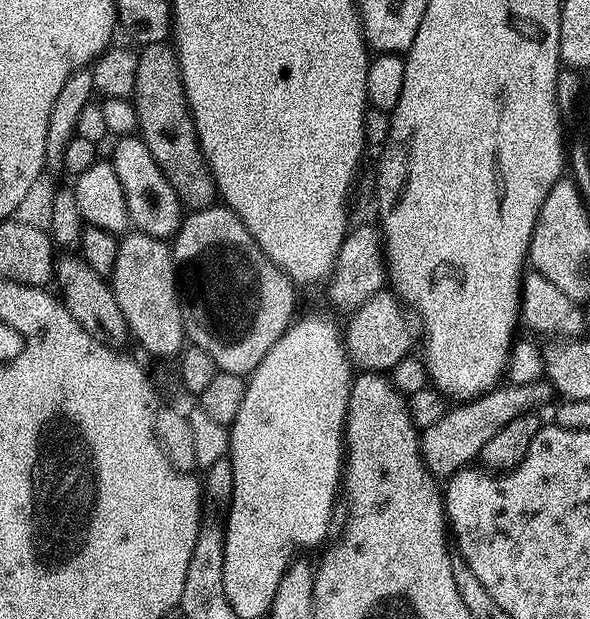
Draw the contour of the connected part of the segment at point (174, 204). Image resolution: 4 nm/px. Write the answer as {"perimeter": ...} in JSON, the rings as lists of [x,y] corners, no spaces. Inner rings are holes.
{"perimeter":[[[139,135],[121,136],[113,144],[116,145],[112,148],[110,162],[114,166],[114,174],[118,174],[118,182],[122,182],[122,194],[126,194],[131,227],[159,240],[171,241],[186,215],[174,186],[170,186],[164,171],[158,162],[154,162],[154,154],[150,154],[146,142]]]}

